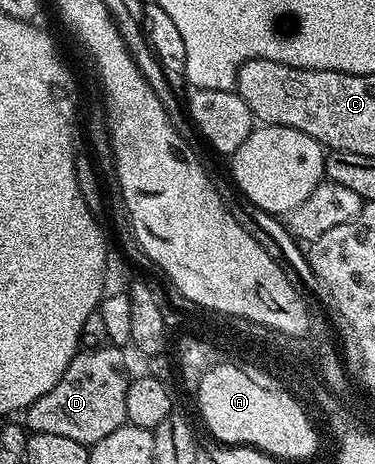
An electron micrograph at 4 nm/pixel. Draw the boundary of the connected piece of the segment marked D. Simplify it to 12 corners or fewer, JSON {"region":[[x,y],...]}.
{"region":[[118,348],[75,354],[27,431],[91,447],[127,425]]}

